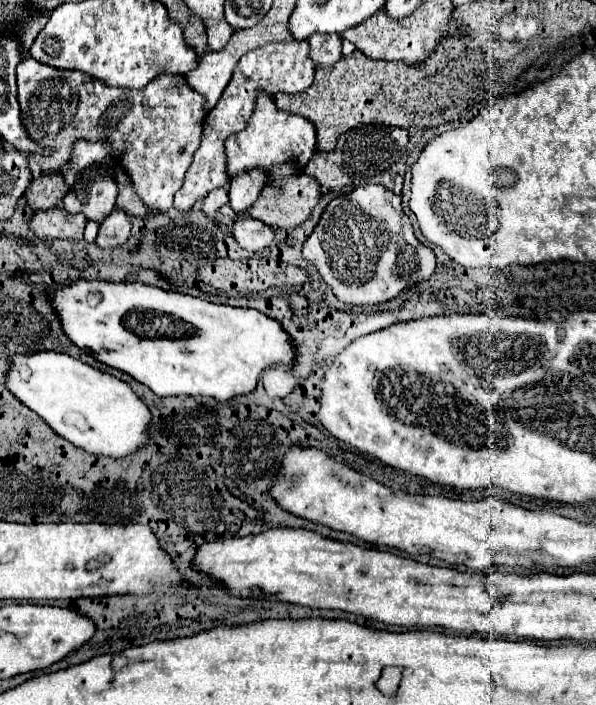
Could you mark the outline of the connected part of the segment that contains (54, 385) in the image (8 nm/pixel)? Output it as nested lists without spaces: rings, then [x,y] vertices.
[[[44,350],[10,356],[6,390],[34,410],[56,434],[90,454],[122,458],[132,456],[148,444],[148,424],[152,414],[132,388],[68,354]]]

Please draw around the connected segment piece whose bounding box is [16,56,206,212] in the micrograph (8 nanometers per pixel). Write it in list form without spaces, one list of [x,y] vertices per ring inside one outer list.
[[[26,56],[18,68],[18,100],[22,108],[22,122],[38,144],[52,148],[52,156],[30,156],[42,170],[58,170],[70,160],[72,144],[80,138],[84,140],[108,140],[112,144],[114,162],[122,164],[128,176],[134,180],[134,188],[142,202],[154,212],[168,212],[174,204],[174,194],[182,188],[184,174],[192,162],[202,134],[202,120],[206,112],[202,110],[204,100],[194,92],[184,76],[158,76],[148,86],[140,90],[130,88],[108,88],[100,80],[92,80],[82,72],[58,70],[36,62]]]

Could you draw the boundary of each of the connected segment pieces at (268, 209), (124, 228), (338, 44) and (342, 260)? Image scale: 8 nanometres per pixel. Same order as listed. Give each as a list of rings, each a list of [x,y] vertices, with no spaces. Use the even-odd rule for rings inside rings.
[[[298,174],[298,176],[288,176],[286,180],[282,180],[282,192],[274,192],[274,188],[266,188],[264,184],[258,200],[248,208],[248,214],[256,220],[262,220],[264,224],[272,228],[292,230],[310,216],[318,200],[320,200],[320,186],[316,184],[316,180],[306,174]]]
[[[114,208],[108,214],[108,218],[102,220],[96,244],[102,246],[102,248],[116,248],[116,246],[122,246],[128,240],[128,236],[130,236],[128,214]]]
[[[314,34],[308,38],[310,58],[316,66],[336,64],[342,58],[342,36],[340,34]]]
[[[368,184],[354,188],[350,194],[336,196],[326,210],[310,238],[304,244],[304,258],[310,260],[322,280],[334,290],[334,296],[346,304],[380,304],[396,298],[408,286],[428,280],[436,268],[436,256],[432,248],[422,244],[414,236],[410,218],[402,210],[402,196],[386,190],[380,184]]]

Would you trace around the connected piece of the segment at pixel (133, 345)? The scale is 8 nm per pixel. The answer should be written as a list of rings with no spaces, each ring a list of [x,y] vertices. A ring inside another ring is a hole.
[[[76,280],[72,284],[56,284],[54,288],[46,290],[46,296],[48,296],[48,302],[50,306],[54,308],[60,324],[62,324],[62,332],[66,332],[66,336],[80,348],[80,350],[86,350],[90,352],[98,362],[110,366],[110,368],[116,368],[116,370],[122,370],[126,374],[130,374],[134,380],[138,380],[140,384],[148,386],[156,396],[212,396],[216,400],[230,400],[234,396],[240,396],[240,394],[250,394],[254,388],[256,388],[256,382],[258,382],[258,376],[262,370],[266,370],[268,366],[272,364],[286,364],[286,366],[292,366],[294,364],[294,344],[292,344],[292,338],[284,332],[284,328],[268,318],[266,314],[258,312],[258,310],[252,310],[252,308],[234,308],[234,306],[220,306],[220,304],[212,304],[208,300],[202,300],[202,298],[194,298],[194,296],[188,296],[188,294],[182,294],[182,292],[166,292],[158,286],[148,286],[148,284],[140,284],[140,282],[106,282],[106,280]],[[156,314],[164,314],[168,316],[170,320],[182,320],[188,328],[186,328],[186,334],[182,338],[154,338],[152,334],[152,320]]]

